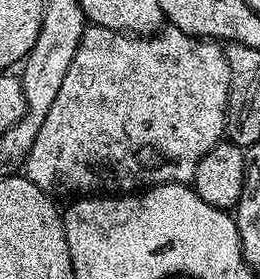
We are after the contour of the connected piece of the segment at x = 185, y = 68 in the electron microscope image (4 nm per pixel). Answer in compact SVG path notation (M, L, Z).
M90 24L81 36L75 59L71 59L71 67L67 67L67 75L63 75L59 95L55 95L55 103L51 103L51 111L47 111L43 127L39 127L39 135L35 135L35 143L23 166L23 176L50 195L117 195L122 191L141 191L154 185L183 185L192 182L195 167L199 167L199 159L203 159L203 155L207 155L207 151L211 151L211 147L218 145L225 137L225 112L230 83L231 71L227 67L224 48L212 39L192 37L190 33L172 27L162 28L156 35L134 35Z

